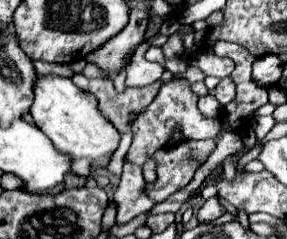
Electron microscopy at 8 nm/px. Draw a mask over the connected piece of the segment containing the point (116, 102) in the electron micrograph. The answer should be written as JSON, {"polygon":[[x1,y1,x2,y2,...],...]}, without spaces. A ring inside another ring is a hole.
{"polygon":[[75,74,73,82,81,86,83,90,91,92,99,100,99,110,105,118,109,118,119,132,131,132,133,130,133,118,137,118,139,112,147,110,147,104,157,96,159,88,163,86,161,80,143,86,143,88,125,88,123,92,117,92,111,78,85,78,83,74]]}

